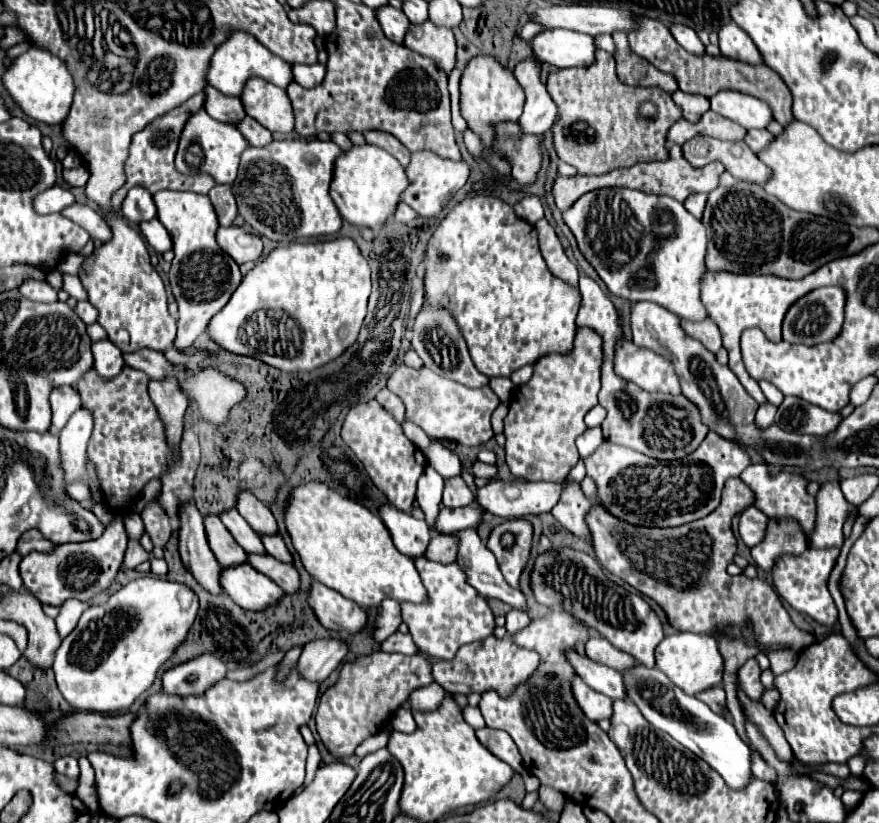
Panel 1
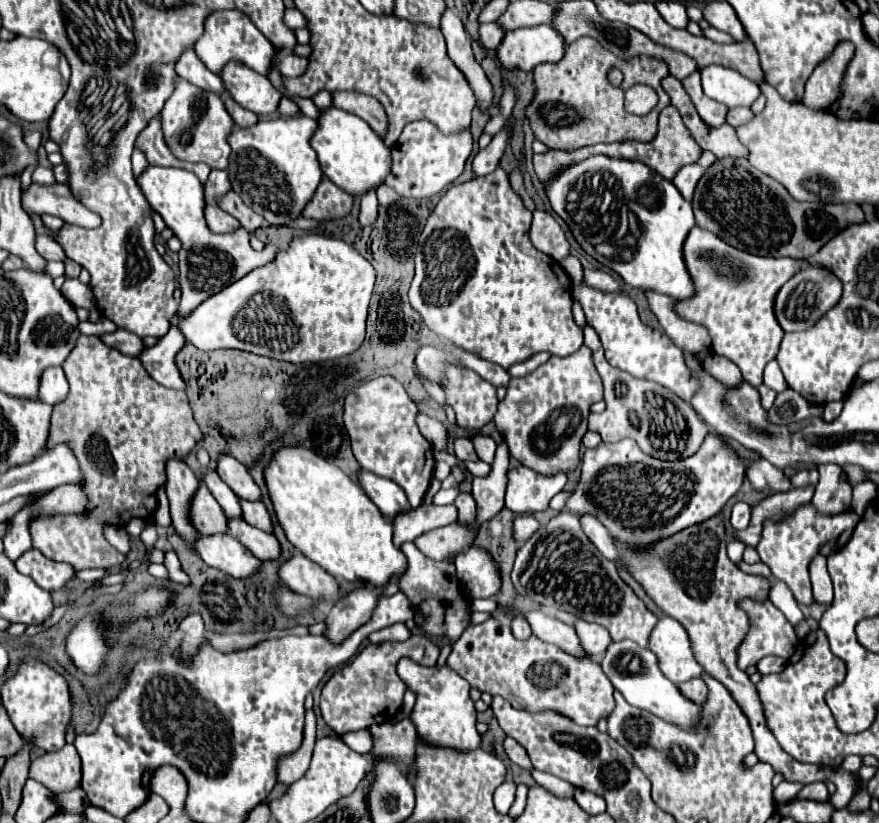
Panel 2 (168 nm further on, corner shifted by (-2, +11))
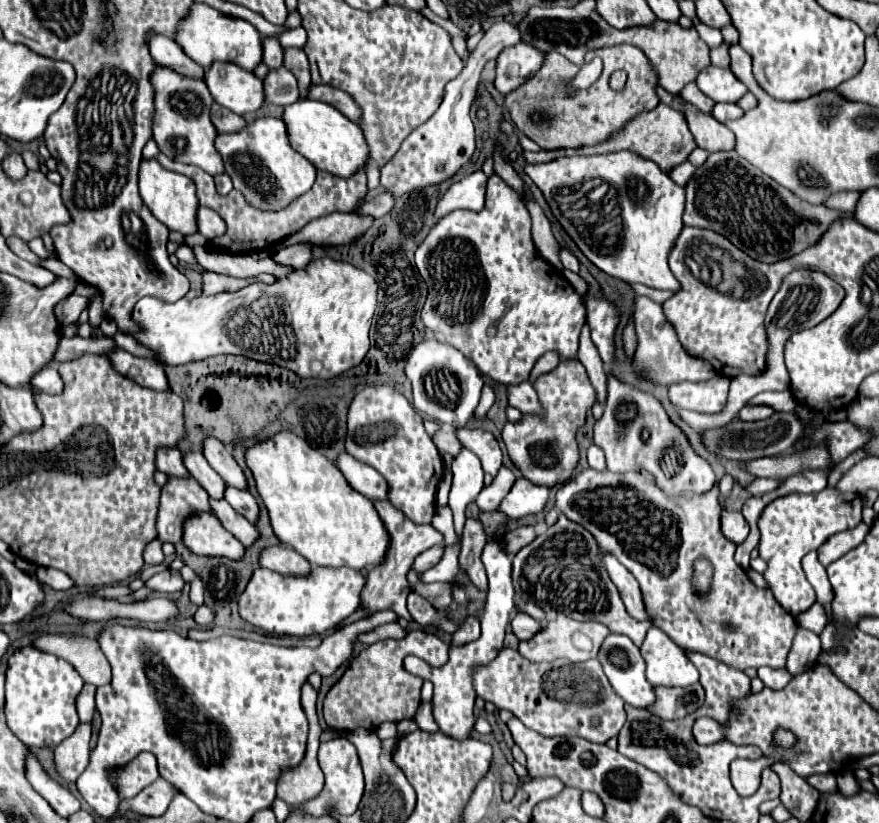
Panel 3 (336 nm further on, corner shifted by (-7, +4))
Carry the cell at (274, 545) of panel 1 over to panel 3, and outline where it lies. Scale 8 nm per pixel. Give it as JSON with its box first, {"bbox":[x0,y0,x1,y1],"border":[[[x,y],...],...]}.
{"bbox":[225,486,259,522],"border":[[[227,486],[225,488],[225,500],[239,512],[243,514],[249,522],[257,522],[259,518],[259,506],[255,502],[255,498],[247,492],[247,490],[239,490],[239,488],[233,488],[233,486]]]}

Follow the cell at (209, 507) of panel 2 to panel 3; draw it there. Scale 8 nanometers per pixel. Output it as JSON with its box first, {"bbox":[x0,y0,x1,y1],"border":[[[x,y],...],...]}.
{"bbox":[157,476,209,544],"border":[[[169,476],[167,484],[161,488],[161,510],[157,518],[157,532],[161,542],[177,544],[183,538],[183,518],[197,510],[209,508],[209,494],[189,478],[173,478]]]}

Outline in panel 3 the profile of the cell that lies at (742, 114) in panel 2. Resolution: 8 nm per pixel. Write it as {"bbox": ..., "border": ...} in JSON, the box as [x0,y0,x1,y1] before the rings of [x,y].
{"bbox":[711,102,743,122],"border":[[[717,102],[711,110],[711,114],[719,120],[719,122],[727,122],[727,120],[733,120],[733,118],[741,118],[743,116],[743,110],[737,106],[737,104],[723,104],[723,102]]]}

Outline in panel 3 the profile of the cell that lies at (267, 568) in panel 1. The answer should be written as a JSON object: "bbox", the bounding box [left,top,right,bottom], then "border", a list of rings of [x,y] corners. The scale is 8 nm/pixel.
{"bbox":[209,500,257,548],"border":[[[209,500],[211,504],[211,512],[221,520],[221,524],[235,536],[235,538],[239,538],[239,542],[247,548],[247,546],[251,546],[255,540],[257,540],[257,530],[255,530],[255,526],[245,518],[245,516],[241,516],[239,512],[235,512],[231,506],[229,506],[229,502],[225,502],[225,500]]]}

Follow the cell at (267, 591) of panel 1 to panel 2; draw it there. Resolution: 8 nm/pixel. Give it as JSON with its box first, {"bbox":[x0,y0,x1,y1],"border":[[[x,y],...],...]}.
{"bbox":[194,535,262,579],"border":[[[230,535],[200,537],[198,543],[194,543],[194,549],[206,565],[224,571],[234,579],[248,579],[262,567],[262,561],[254,559],[254,555]]]}

